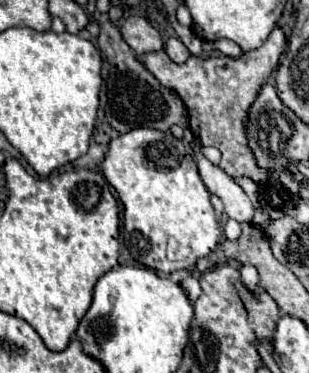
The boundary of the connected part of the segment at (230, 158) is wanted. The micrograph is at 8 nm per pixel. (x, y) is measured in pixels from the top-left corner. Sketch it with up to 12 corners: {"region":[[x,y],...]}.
{"region":[[284,31],[238,59],[138,59],[180,95],[222,169],[276,183],[246,145],[246,117],[284,51]]}

